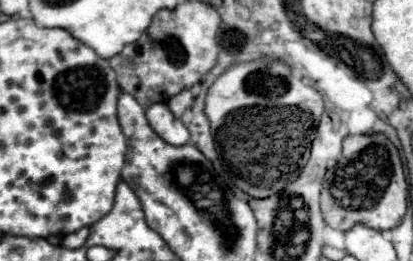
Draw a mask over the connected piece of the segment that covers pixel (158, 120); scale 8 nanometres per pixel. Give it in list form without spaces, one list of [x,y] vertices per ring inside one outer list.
[[[155,103],[147,109],[147,121],[151,125],[151,129],[169,145],[185,145],[189,141],[187,137],[187,127],[183,125],[181,119],[177,119],[171,109],[167,107],[167,103]]]

